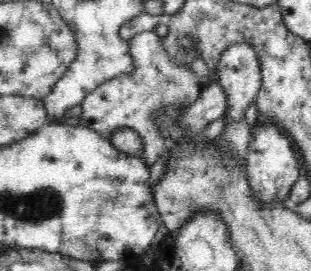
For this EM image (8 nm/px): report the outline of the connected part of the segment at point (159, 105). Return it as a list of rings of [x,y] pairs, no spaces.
[[[155,29],[135,33],[129,39],[129,51],[135,62],[133,73],[99,84],[84,97],[81,103],[82,113],[78,118],[81,126],[100,133],[105,139],[109,139],[119,128],[135,130],[143,140],[143,153],[140,156],[151,167],[167,149],[165,138],[161,136],[159,126],[153,120],[153,113],[171,105],[192,104],[216,78],[215,73],[209,73],[207,79],[199,80],[191,67],[177,65],[162,48],[162,37],[156,34]]]

